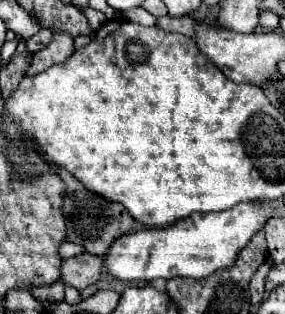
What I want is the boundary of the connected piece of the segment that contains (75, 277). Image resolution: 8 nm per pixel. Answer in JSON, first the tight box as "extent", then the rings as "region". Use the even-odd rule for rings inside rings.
{"extent":[62,253,102,289],"region":[[[82,253],[72,259],[64,259],[62,263],[62,281],[66,285],[72,285],[76,289],[84,289],[92,283],[98,283],[100,273],[102,273],[102,257]]]}

